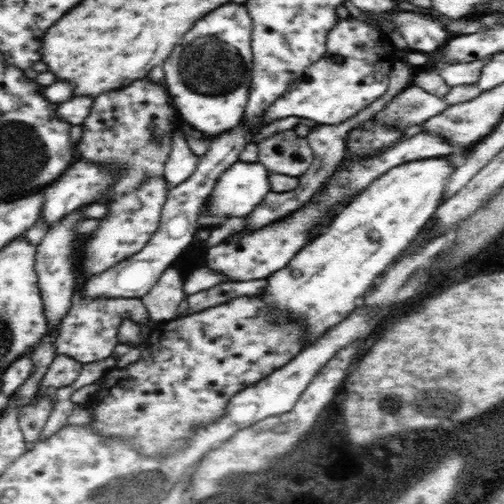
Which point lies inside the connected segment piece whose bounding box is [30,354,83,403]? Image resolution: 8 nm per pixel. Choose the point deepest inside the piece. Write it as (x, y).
(63, 371)

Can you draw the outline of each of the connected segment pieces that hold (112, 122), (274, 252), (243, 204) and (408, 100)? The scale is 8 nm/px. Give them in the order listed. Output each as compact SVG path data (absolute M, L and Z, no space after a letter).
M136 80L122 90L112 90L96 96L92 109L85 118L84 134L78 144L78 156L106 169L112 185L108 185L99 203L112 202L124 194L138 190L146 180L162 178L170 158L179 114L167 88Z
M421 131L406 140L399 141L396 146L386 149L378 156L348 160L348 162L344 162L340 171L329 178L324 189L320 189L317 194L314 194L310 201L286 217L266 224L262 228L233 233L221 244L207 249L203 253L199 265L205 265L210 270L226 274L232 282L266 279L272 272L284 268L302 247L308 245L316 237L315 232L319 230L320 226L328 219L334 218L338 205L348 204L354 200L355 196L370 186L373 180L390 171L393 166L400 166L402 163L410 163L415 160L444 157L448 154L462 152L466 148L452 145L438 134Z
M258 162L232 164L209 194L207 212L212 216L247 217L271 191L270 173Z
M408 86L370 121L395 128L408 128L410 125L425 123L426 120L444 113L449 108L442 97L434 96L419 86Z

